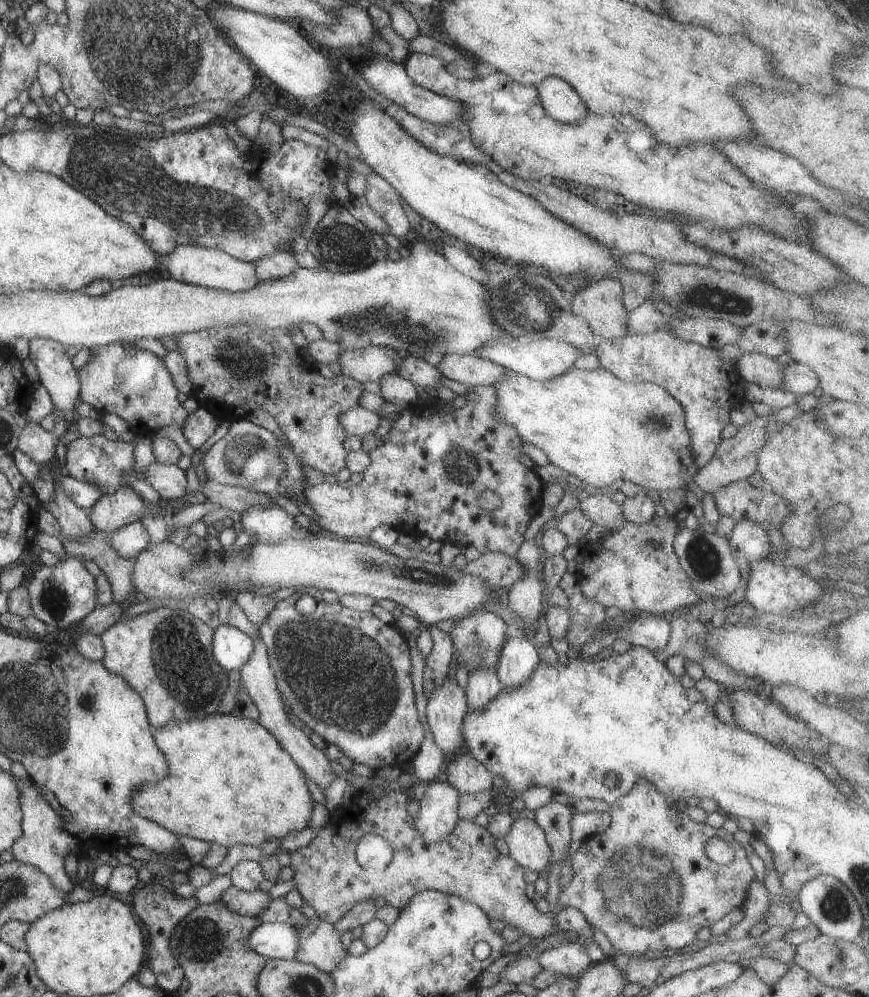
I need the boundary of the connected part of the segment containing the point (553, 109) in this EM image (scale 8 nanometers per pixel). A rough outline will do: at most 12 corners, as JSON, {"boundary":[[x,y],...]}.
{"boundary":[[555,76],[536,90],[546,116],[575,124],[588,113],[579,94]]}

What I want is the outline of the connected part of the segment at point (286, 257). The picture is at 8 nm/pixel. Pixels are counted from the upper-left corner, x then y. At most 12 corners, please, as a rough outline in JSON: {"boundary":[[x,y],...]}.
{"boundary":[[295,252],[265,254],[255,266],[259,280],[281,280],[299,264]]}

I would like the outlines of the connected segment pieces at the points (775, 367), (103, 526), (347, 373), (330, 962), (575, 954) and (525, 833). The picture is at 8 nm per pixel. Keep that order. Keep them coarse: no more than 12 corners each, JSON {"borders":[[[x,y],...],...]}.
{"borders":[[[741,353],[734,368],[746,383],[775,389],[783,366],[759,353]],[[131,487],[102,495],[87,513],[93,531],[111,534],[149,514]],[[381,346],[343,351],[342,377],[361,384],[397,375],[403,356]],[[320,919],[297,926],[295,960],[323,973],[348,952]],[[582,942],[537,957],[543,970],[576,978],[591,963]],[[517,818],[503,839],[508,856],[539,874],[551,850],[534,820]]]}

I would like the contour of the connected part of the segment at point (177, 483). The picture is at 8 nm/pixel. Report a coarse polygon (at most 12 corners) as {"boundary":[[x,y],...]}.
{"boundary":[[154,461],[142,473],[160,499],[188,492],[186,472]]}

